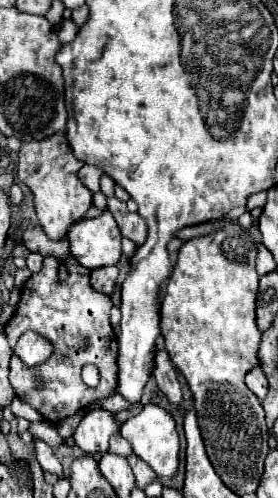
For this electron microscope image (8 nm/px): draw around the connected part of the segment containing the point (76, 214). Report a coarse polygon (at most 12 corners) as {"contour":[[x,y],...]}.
{"contour":[[64,133],[22,143],[16,179],[50,239],[92,207]]}

